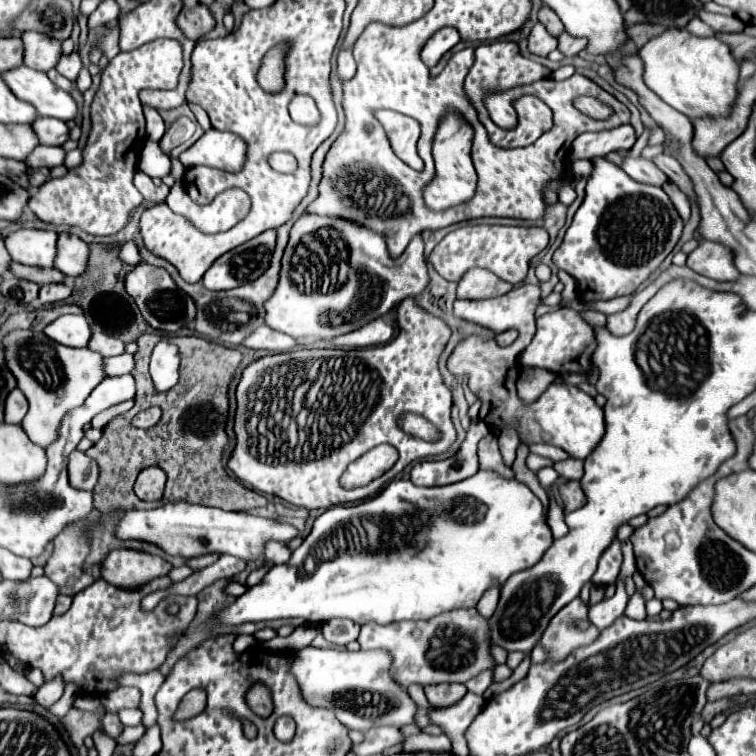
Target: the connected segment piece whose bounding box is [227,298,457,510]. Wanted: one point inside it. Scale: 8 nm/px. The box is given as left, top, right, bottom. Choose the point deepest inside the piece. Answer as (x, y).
(352, 406)

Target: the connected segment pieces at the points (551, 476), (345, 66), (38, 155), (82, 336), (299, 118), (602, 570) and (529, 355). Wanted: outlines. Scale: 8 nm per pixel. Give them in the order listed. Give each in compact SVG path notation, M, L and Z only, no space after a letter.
M541 468L539 472L537 472L537 476L539 476L539 482L541 482L541 486L543 488L549 488L555 480L557 480L557 472L553 470L553 468Z
M341 50L339 52L339 58L337 58L337 64L339 64L339 78L341 80L347 80L351 76L355 76L355 60L353 60L353 54L351 50Z
M37 146L29 158L27 158L27 168L31 170L37 170L37 168L53 168L53 166L59 166L63 164L63 158L65 158L65 150L59 148L59 146Z
M73 314L59 316L51 324L47 324L45 334L55 342L63 342L65 346L73 346L73 348L87 346L91 338L91 330L85 316L73 316Z
M296 95L289 105L289 113L292 120L299 124L318 124L320 117L313 117L317 115L317 112L318 109L314 100L307 95Z
M615 540L601 556L599 560L599 568L593 576L593 584L595 586L607 586L607 584L615 584L615 578L619 574L619 568L621 568L621 560L623 560L623 554L621 554L621 544L619 540Z
M559 308L555 312L543 314L537 318L537 334L533 342L523 350L521 364L523 366L539 366L551 372L589 372L591 370L591 354L595 350L595 334L591 326L587 326L581 316L571 308Z

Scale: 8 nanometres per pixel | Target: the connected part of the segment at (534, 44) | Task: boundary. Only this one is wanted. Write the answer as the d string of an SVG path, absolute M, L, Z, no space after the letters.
M535 24L531 34L529 34L529 52L537 54L537 56L547 56L549 52L553 52L557 48L557 38L551 36L543 24Z

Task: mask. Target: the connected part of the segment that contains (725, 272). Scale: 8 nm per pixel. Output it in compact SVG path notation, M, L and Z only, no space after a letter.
M699 238L699 246L689 254L687 266L707 278L721 282L739 278L739 272L733 266L731 252L725 246L719 246L717 242L707 242L703 238Z

